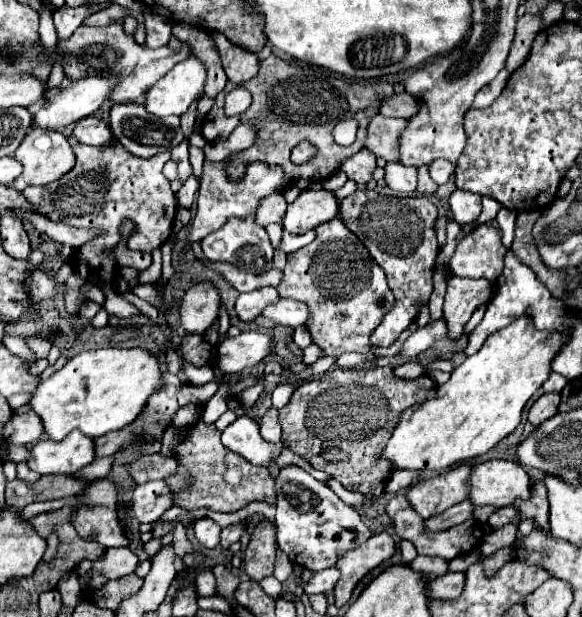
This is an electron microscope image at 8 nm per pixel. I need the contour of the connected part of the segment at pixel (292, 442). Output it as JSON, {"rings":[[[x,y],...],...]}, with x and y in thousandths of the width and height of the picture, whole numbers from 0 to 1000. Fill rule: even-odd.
{"rings":[[[637,595],[637,598],[569,598],[552,614],[534,614],[507,630],[500,650],[479,663],[483,686],[483,712],[497,721],[503,734],[527,744],[541,760],[565,767],[579,776],[593,793],[617,796],[624,802],[655,802],[662,796],[662,780],[675,763],[672,750],[655,741],[658,721],[672,708],[672,699],[686,686],[686,673],[696,660],[710,660],[713,653],[727,653],[747,643],[751,624],[737,608],[723,608],[716,614],[689,614],[672,605],[672,595]]]}

